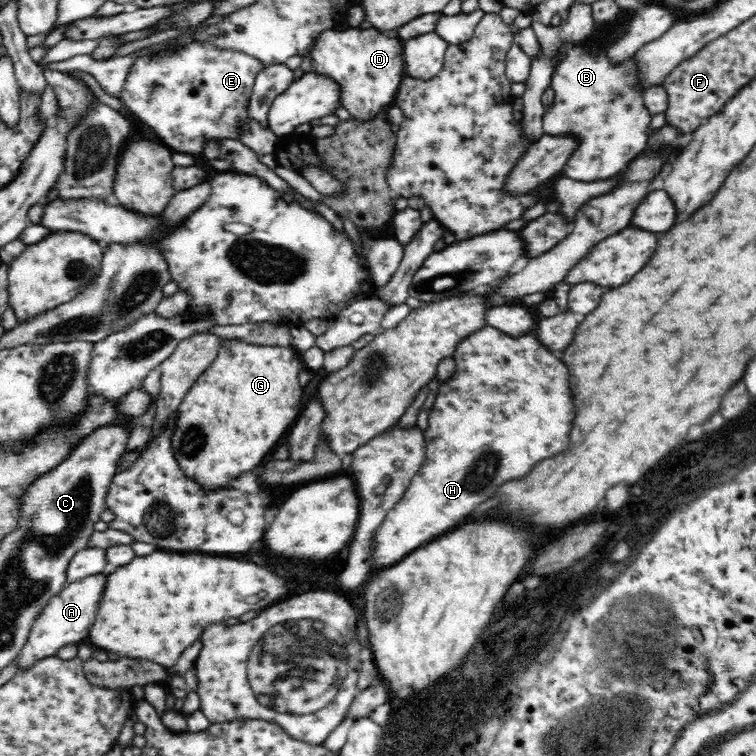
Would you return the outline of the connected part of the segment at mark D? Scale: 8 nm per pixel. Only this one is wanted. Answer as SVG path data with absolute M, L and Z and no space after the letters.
M348 27L344 30L330 29L322 32L313 49L306 55L312 61L312 72L326 75L341 86L341 104L353 116L361 120L372 120L380 112L385 113L392 104L400 89L400 82L406 76L403 60L403 43L400 39L387 38L376 28L361 30Z

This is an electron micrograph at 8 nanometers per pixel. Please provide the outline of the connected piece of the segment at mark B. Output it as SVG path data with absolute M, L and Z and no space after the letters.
M585 46L568 48L566 58L554 70L551 86L555 93L552 107L545 109L543 129L549 135L574 135L576 150L566 162L564 175L578 182L594 182L616 177L620 171L625 171L628 164L646 149L649 124L652 115L644 105L643 94L640 93L639 78L637 78L636 61L634 57L612 65L606 55L596 57Z

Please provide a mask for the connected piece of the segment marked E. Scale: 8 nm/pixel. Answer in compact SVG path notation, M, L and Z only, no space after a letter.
M192 42L171 48L162 54L138 58L123 84L120 100L136 119L152 128L158 138L174 152L202 156L204 144L210 140L238 139L240 124L243 124L246 118L250 118L248 106L254 78L265 70L266 66L268 65L244 52Z

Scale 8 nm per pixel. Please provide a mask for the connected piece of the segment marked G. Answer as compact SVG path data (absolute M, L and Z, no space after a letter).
M224 339L217 357L190 387L176 412L171 447L184 475L196 479L204 489L224 489L230 480L262 465L301 415L303 387L298 383L298 373L302 368L305 366L301 355L292 346L262 346Z

